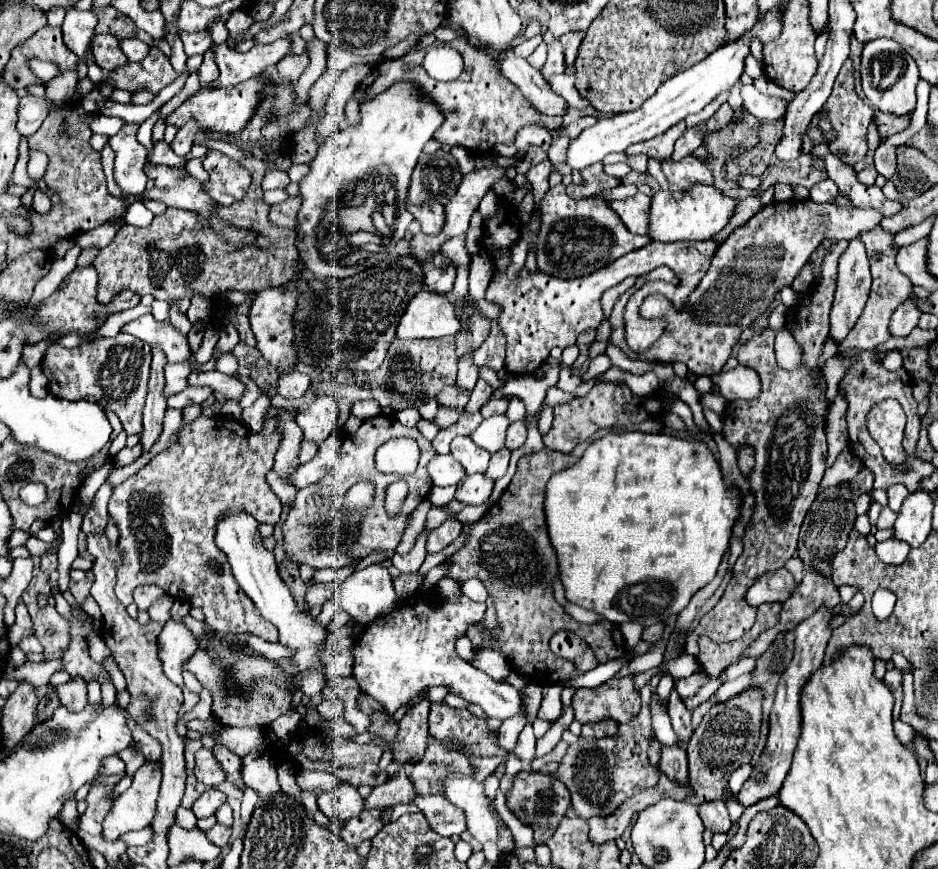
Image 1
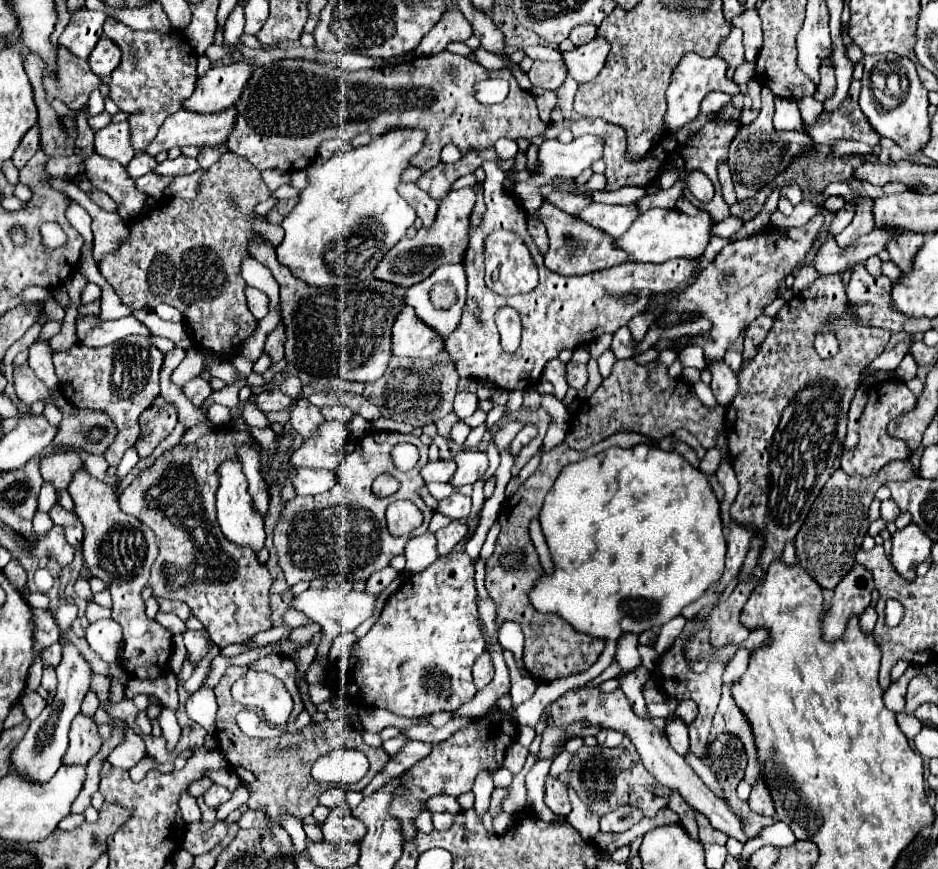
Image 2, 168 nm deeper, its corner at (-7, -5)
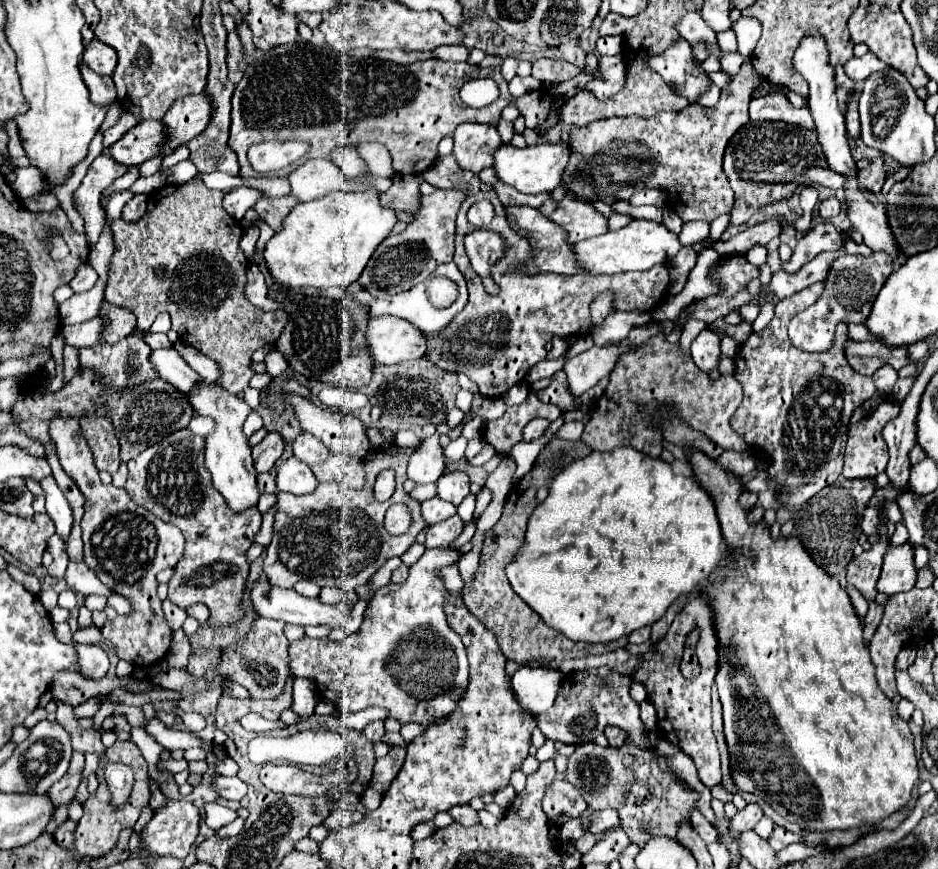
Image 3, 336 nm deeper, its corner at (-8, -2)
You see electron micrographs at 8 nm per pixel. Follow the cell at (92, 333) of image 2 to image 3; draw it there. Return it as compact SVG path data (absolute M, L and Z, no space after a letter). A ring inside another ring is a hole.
M99 316L85 320L81 324L69 324L63 326L63 336L65 342L75 346L75 348L85 348L85 346L95 346L97 342L103 340L103 332L105 332L105 324Z

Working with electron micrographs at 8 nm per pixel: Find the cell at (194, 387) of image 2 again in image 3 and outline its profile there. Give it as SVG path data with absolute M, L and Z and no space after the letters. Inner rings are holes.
M175 348L153 350L151 360L153 366L157 366L159 376L183 394L189 394L201 382L201 376L175 352Z

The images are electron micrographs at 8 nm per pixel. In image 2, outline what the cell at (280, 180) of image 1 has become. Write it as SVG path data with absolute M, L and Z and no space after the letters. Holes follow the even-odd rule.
M268 169L268 171L262 173L262 179L264 179L264 183L268 185L268 189L274 191L274 189L278 189L280 185L286 185L286 183L288 183L288 173L278 171L278 169Z

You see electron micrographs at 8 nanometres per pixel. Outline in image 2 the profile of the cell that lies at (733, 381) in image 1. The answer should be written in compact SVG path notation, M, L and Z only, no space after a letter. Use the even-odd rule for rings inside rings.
M720 359L720 361L712 361L712 365L708 365L708 371L712 373L712 391L714 397L718 399L720 405L730 405L732 399L738 393L738 379L736 373Z

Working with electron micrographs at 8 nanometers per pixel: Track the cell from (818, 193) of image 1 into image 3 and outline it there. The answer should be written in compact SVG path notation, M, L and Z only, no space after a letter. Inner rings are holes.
M835 196L819 202L819 214L821 214L821 218L833 218L839 212L841 212L841 202Z

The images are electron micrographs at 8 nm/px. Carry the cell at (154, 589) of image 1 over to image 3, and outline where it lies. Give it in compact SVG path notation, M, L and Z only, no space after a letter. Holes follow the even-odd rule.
M193 604L193 606L189 606L185 612L187 612L189 616L193 616L199 624L205 624L207 614L209 614L209 610L207 610L207 606L205 606L205 604Z

